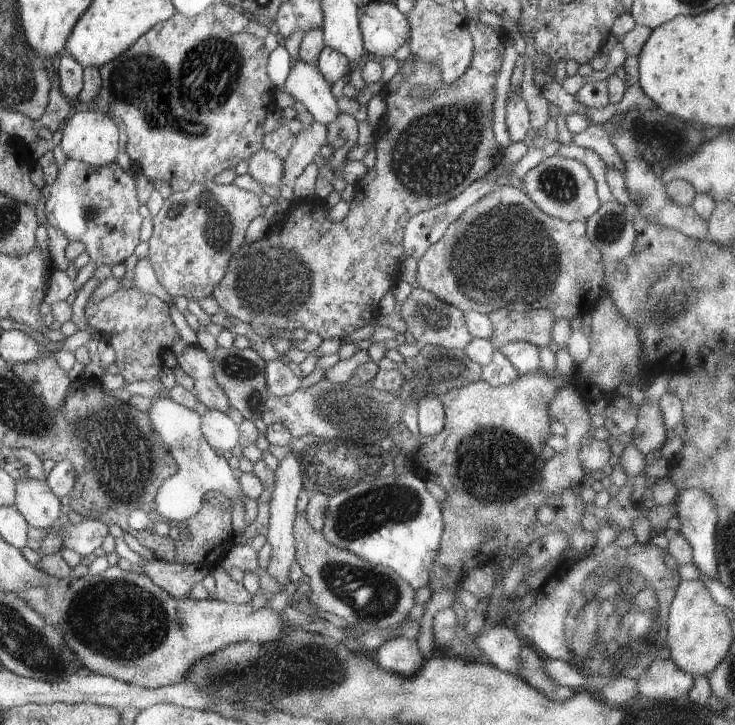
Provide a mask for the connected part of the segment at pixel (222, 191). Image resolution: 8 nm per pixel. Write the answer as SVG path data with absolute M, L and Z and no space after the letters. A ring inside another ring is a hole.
M209 181L206 183L192 183L190 188L186 192L174 192L169 198L166 198L162 209L159 214L152 219L154 224L153 236L148 242L150 247L149 260L151 261L154 273L160 282L160 285L168 292L170 297L184 296L186 299L196 298L199 300L202 297L213 296L218 284L221 283L226 276L226 268L229 268L230 260L236 254L236 250L244 244L244 236L246 236L246 230L250 226L250 222L258 217L262 217L266 208L260 204L258 200L258 194L254 192L246 191L245 189L236 186L236 183L230 184L228 186L218 185L214 181Z

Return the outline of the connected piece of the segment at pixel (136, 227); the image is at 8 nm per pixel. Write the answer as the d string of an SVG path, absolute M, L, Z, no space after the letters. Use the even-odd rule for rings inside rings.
M67 159L59 167L57 180L48 188L50 196L46 198L45 210L48 225L62 231L68 241L82 242L87 247L90 262L95 262L98 267L102 264L114 267L124 263L126 258L134 254L136 246L141 242L139 237L143 218L139 214L141 204L137 196L135 178L134 173L124 172L117 163L96 167Z

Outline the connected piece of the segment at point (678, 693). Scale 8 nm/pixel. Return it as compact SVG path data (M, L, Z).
M654 660L643 676L636 678L637 692L646 699L670 702L688 698L696 678L669 660Z

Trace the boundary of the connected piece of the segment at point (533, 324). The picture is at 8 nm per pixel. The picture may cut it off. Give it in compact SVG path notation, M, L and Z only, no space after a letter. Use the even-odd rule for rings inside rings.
M502 308L488 316L493 327L490 340L496 348L510 342L527 341L540 350L552 342L550 332L553 332L556 318L549 309L519 312Z

